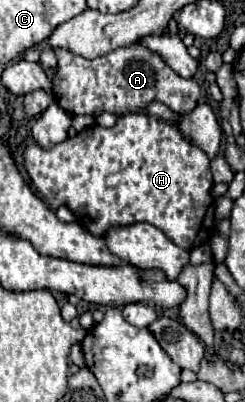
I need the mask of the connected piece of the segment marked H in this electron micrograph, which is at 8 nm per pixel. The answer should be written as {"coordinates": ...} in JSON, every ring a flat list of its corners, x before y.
{"coordinates":[[149,113,121,115,111,129,91,125,51,149,29,145,25,149,25,171,29,173,31,183,39,191,41,199,53,211,63,205,69,207,77,221,97,237,103,237,111,225,145,221,161,229,177,247,191,251,205,245,217,229,209,157,199,147,185,141,173,123,161,121]]}

